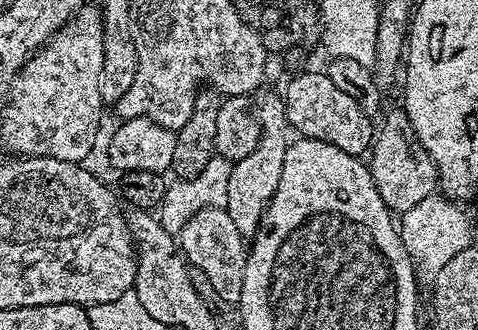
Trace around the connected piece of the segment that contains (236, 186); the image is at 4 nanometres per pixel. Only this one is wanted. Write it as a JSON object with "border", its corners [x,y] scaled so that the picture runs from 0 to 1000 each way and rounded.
{"border":[[[546,276],[531,303],[531,348],[536,373],[544,379],[544,427],[515,467],[515,479],[492,488],[481,527],[481,564],[473,564],[473,639],[498,709],[513,721],[533,718],[544,694],[544,667],[552,639],[561,633],[561,615],[573,600],[573,582],[582,576],[582,545],[590,539],[590,491],[598,491],[598,455],[607,433],[607,379],[598,358],[594,309],[584,276]]]}

